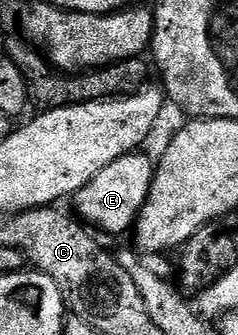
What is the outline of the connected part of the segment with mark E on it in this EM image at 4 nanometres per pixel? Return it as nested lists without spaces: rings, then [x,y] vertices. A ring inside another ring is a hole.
[[[141,154],[125,155],[116,158],[108,166],[104,166],[88,186],[84,186],[73,197],[72,203],[78,207],[77,215],[87,225],[99,224],[106,232],[118,236],[121,232],[129,233],[133,229],[140,210],[146,205],[150,187],[154,181],[156,167],[153,159],[149,160]]]

